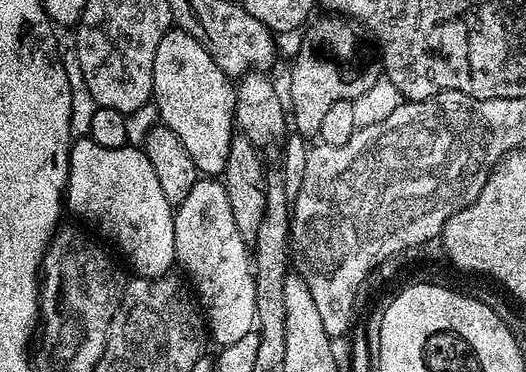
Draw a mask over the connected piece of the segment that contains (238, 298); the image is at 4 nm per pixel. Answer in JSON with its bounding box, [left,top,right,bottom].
[174,179,256,346]

